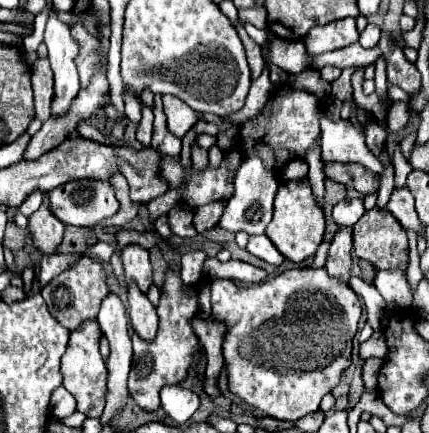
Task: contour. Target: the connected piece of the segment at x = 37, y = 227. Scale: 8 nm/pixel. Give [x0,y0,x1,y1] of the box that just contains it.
[28,196,64,256]

